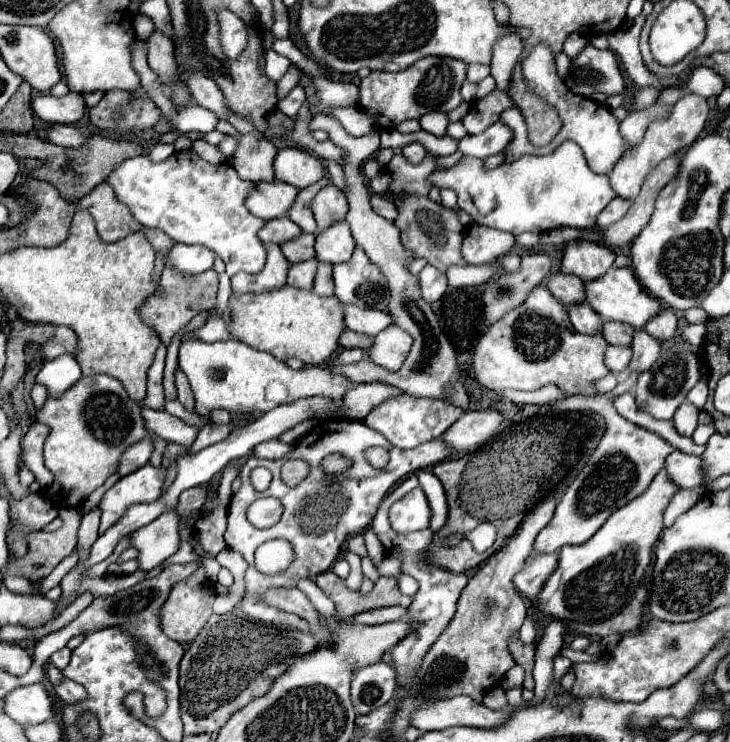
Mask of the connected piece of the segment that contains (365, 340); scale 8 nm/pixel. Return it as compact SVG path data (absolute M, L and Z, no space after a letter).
M344 330L342 338L340 338L340 346L344 346L344 348L362 348L364 352L370 352L372 338L362 336L358 332L352 332L352 330Z

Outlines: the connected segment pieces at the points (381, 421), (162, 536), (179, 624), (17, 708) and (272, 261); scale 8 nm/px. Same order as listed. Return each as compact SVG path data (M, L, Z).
M400 394L394 398L384 400L378 404L364 420L366 426L372 430L384 434L384 438L396 446L396 448L414 448L418 444L430 442L438 438L446 428L450 428L458 418L462 416L462 410L450 402L442 402L440 398L410 398L408 394Z
M170 510L154 522L142 526L138 532L134 532L132 546L140 552L138 562L142 570L150 572L152 568L162 566L180 548L176 512Z
M200 566L190 578L178 582L172 592L170 598L166 600L166 604L160 610L160 618L162 618L162 630L168 638L180 642L180 644L190 644L194 642L194 638L200 634L200 630L204 628L204 624L208 622L208 618L212 616L212 604L216 598L216 590L214 590L214 582L208 582L204 566Z
M44 684L22 686L4 698L6 714L22 726L42 724L54 718L54 700Z
M266 244L268 250L268 260L262 272L258 274L246 274L246 272L238 272L232 278L232 290L238 294L262 294L262 292L270 292L276 288L286 286L286 276L288 276L288 268L290 264L282 258L282 252L278 246L270 246Z

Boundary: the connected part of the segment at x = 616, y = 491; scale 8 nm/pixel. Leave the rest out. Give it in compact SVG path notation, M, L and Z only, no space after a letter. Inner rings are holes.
M630 374L630 378L622 384L618 384L608 394L596 394L596 396L572 396L563 400L548 404L556 413L568 413L574 411L592 410L602 414L608 430L602 436L598 448L594 454L584 462L582 470L562 496L562 500L556 506L554 518L550 524L538 534L534 542L534 552L556 552L566 544L582 544L586 542L606 520L612 512L626 506L630 500L640 496L654 476L664 468L666 456L674 450L666 440L662 440L658 434L652 434L650 430L644 430L626 418L622 418L614 410L614 398L618 394L624 394L634 388L639 374Z

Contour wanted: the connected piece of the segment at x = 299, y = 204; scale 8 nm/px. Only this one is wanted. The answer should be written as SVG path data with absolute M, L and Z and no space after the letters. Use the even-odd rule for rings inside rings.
M322 178L322 180L316 182L314 186L308 186L308 188L304 188L304 190L298 192L298 198L296 198L296 202L294 202L294 210L290 210L288 218L292 218L292 222L296 222L304 232L316 232L316 220L314 220L314 214L312 214L310 204L312 204L314 196L316 196L324 186L328 186L328 184L330 184L330 180Z

